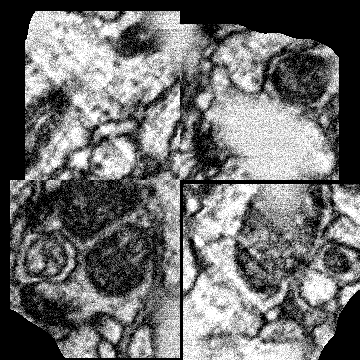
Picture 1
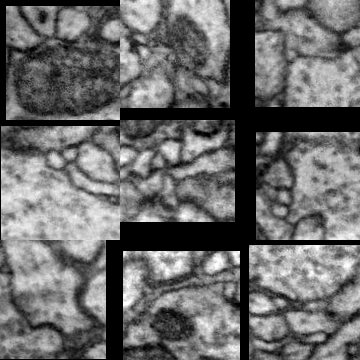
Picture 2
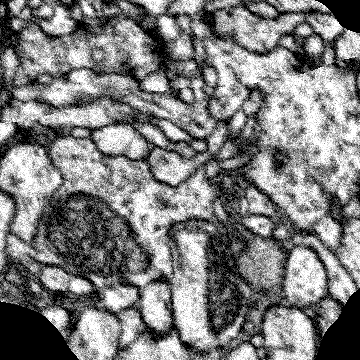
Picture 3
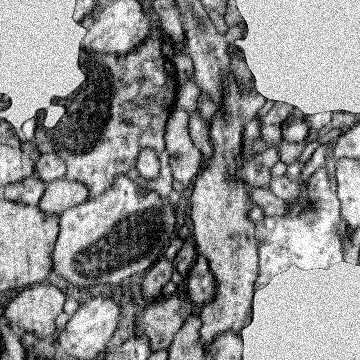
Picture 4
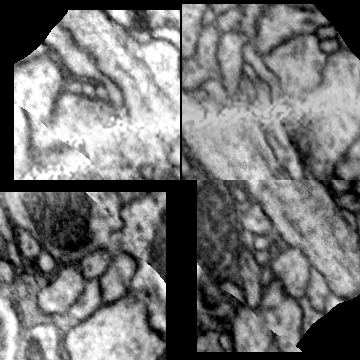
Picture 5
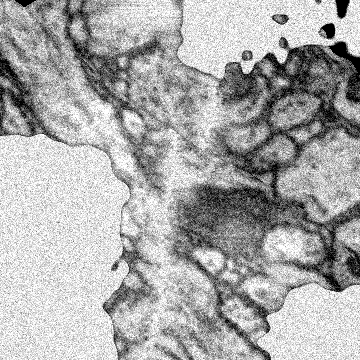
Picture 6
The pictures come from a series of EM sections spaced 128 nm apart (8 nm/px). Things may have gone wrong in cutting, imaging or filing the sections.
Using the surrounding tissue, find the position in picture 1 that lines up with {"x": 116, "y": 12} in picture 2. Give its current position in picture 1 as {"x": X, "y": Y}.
{"x": 296, "y": 324}

